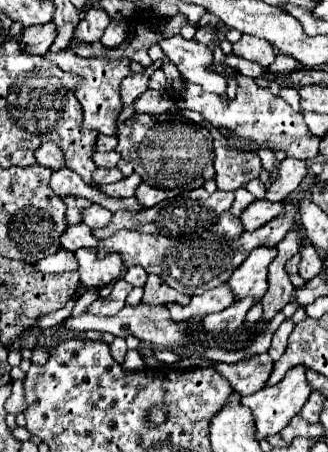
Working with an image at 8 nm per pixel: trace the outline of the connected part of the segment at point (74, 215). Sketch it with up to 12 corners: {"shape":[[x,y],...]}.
{"shape":[[66,195],[68,225],[80,221],[80,211],[92,205],[88,199]]}

